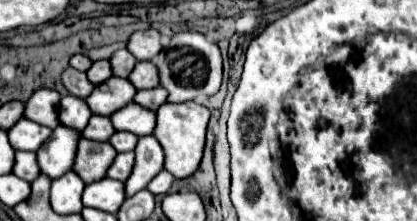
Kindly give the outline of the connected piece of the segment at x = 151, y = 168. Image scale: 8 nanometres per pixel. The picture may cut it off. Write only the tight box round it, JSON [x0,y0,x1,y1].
[125,136,165,196]

